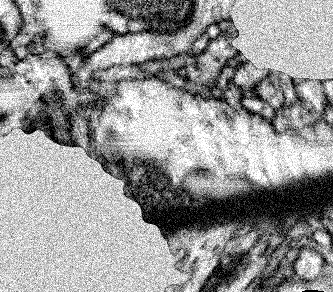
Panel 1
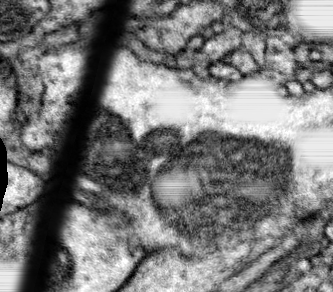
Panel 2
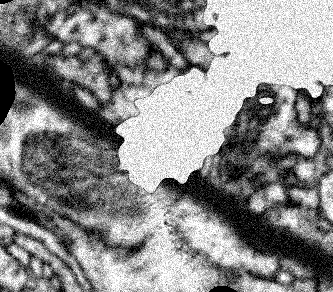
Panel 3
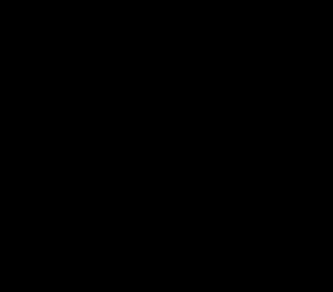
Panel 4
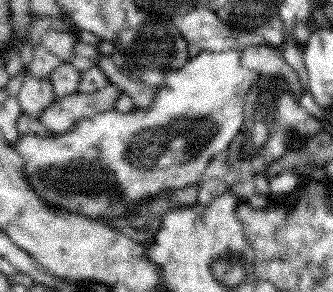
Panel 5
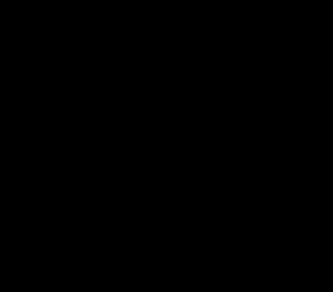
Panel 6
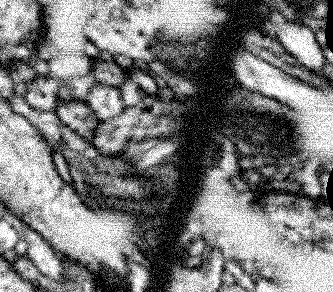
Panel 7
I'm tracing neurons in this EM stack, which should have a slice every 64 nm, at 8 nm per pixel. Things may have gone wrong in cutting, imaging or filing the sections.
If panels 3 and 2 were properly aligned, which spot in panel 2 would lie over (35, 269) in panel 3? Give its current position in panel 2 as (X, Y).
(319, 267)

